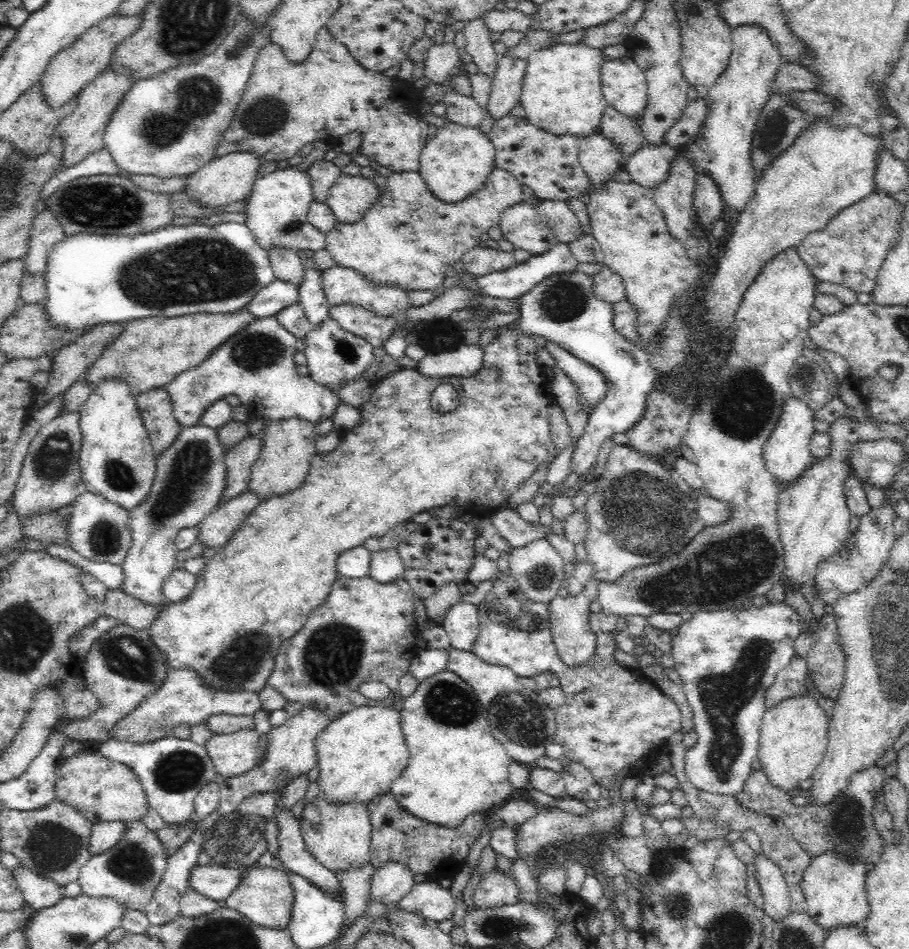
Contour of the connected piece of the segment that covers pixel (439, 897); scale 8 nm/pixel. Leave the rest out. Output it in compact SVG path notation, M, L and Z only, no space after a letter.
M430 877L429 880L415 884L411 892L400 899L398 906L439 924L453 918L456 905L449 892L449 884Z

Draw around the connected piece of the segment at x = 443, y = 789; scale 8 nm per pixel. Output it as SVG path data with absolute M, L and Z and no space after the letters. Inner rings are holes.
M448 671L437 672L430 676L428 680L420 682L414 693L403 700L402 709L399 711L401 729L405 738L406 746L408 747L410 758L406 768L402 774L392 781L390 792L396 797L396 801L404 811L408 811L410 815L416 816L417 819L422 819L426 823L438 824L448 828L458 828L466 816L475 812L482 812L488 808L496 808L501 804L506 803L512 797L512 785L508 781L508 765L512 761L507 755L506 749L496 740L496 737L491 733L488 721L484 718L484 711L480 701L476 696L476 692L464 681L459 678L456 673Z

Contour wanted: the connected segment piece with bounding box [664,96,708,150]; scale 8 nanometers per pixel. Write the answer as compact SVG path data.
M694 96L680 118L664 133L664 142L670 148L681 149L696 136L706 120L708 101Z

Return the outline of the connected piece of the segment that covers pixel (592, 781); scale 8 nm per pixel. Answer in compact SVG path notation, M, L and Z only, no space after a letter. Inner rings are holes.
M571 762L564 767L562 778L565 780L566 796L573 799L596 801L601 794L606 794L592 773L578 762Z

